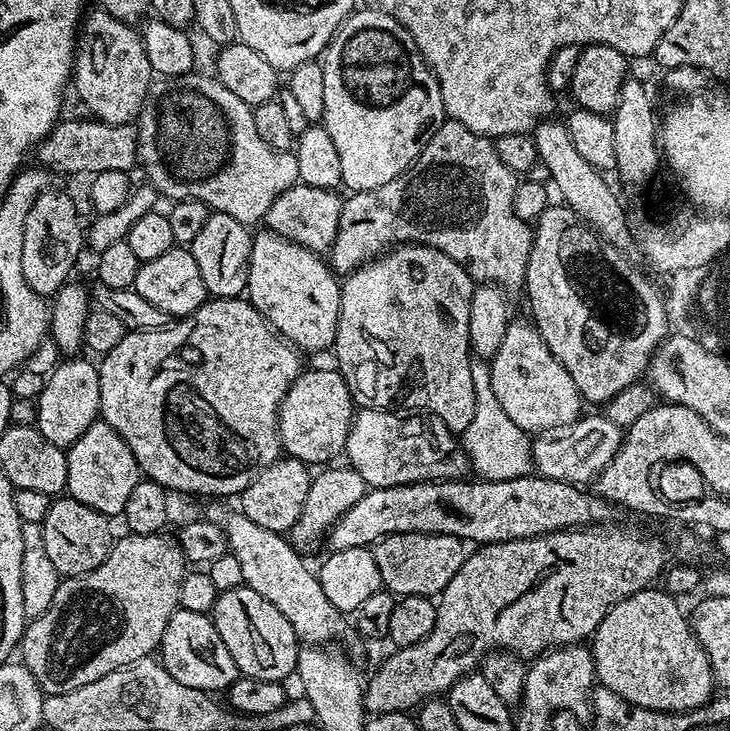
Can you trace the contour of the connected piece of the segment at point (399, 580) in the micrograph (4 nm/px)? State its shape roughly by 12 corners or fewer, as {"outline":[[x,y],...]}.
{"outline":[[394,533],[374,544],[387,591],[439,597],[465,541]]}

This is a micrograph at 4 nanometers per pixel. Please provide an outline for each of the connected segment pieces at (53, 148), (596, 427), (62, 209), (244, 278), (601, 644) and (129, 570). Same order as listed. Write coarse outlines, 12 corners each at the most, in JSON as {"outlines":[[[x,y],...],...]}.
{"outlines":[[[61,119],[36,145],[52,172],[131,173],[135,123]],[[581,415],[532,440],[546,479],[588,486],[618,454],[622,429]],[[66,193],[36,195],[22,230],[22,275],[54,297],[86,232]],[[208,215],[190,251],[209,297],[247,289],[249,225]],[[653,586],[590,637],[596,679],[634,706],[689,712],[712,664]],[[124,537],[61,579],[18,656],[45,696],[159,649],[183,549]]]}

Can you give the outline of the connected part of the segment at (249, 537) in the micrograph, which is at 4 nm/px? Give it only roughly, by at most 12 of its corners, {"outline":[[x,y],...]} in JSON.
{"outline":[[212,502],[244,584],[328,646],[350,628],[281,533]]}

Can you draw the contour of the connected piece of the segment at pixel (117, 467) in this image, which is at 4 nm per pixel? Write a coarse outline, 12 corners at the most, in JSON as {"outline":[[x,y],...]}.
{"outline":[[105,420],[66,450],[67,495],[120,518],[142,473]]}

